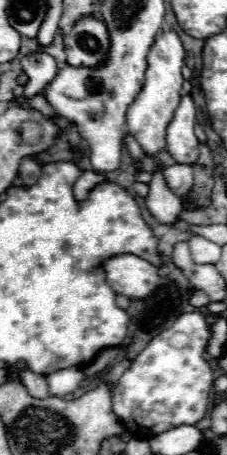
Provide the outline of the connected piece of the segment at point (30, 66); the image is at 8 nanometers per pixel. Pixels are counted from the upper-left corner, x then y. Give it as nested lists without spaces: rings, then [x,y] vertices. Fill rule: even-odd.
[[[35,51],[21,57],[21,67],[29,75],[29,83],[25,85],[23,99],[33,99],[43,91],[43,87],[55,77],[57,61],[47,51]]]

